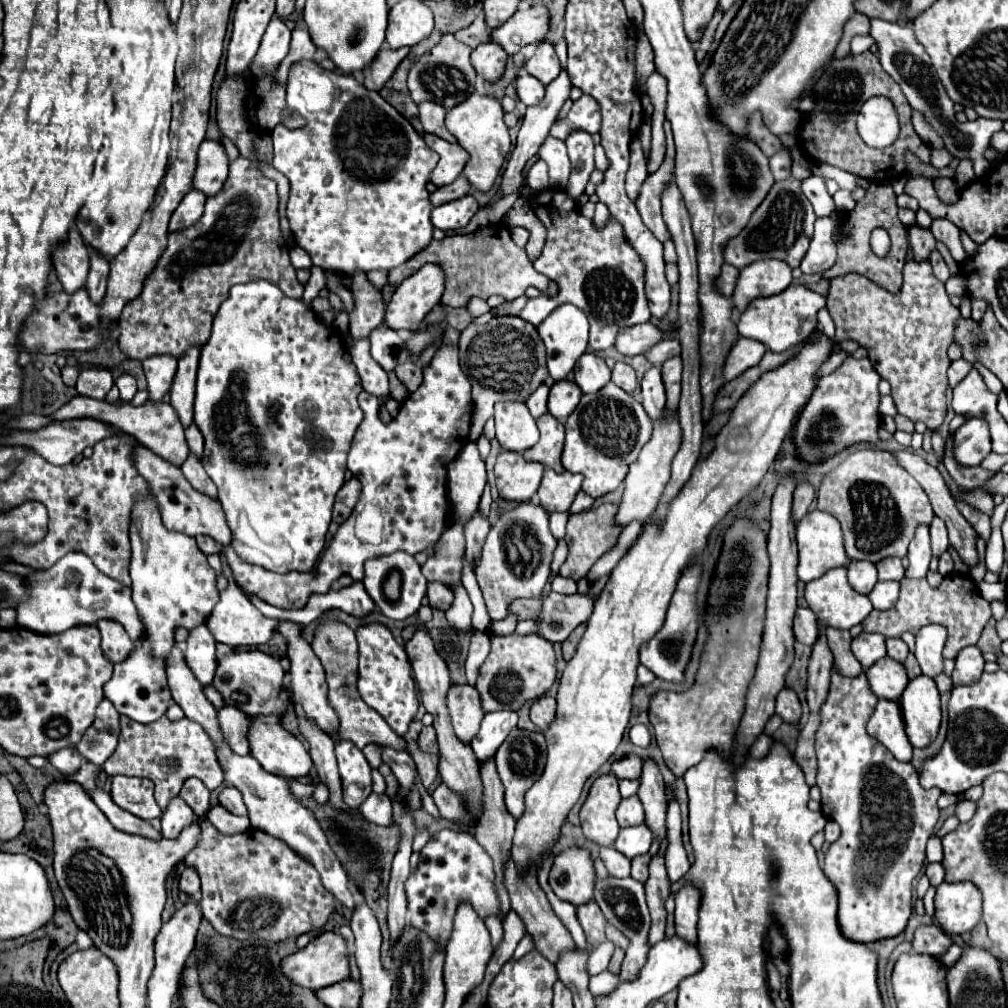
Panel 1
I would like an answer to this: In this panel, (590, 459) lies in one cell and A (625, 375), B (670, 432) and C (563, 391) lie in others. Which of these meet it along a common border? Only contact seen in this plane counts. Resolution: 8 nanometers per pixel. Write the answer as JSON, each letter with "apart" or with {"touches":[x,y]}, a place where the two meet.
{"A":{"touches":[621,388]},"B":{"touches":[640,451]},"C":{"touches":[574,408]}}

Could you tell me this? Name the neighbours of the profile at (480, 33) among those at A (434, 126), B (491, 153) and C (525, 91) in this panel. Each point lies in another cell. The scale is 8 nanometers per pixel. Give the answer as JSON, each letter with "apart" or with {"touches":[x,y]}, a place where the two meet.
{"A":"apart","B":"apart","C":"apart"}

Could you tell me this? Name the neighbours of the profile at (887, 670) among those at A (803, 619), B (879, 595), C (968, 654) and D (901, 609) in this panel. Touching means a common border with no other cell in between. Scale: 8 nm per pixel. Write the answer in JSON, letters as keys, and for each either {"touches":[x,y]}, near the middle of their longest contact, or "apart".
{"A":"apart","B":"apart","C":"apart","D":"apart"}

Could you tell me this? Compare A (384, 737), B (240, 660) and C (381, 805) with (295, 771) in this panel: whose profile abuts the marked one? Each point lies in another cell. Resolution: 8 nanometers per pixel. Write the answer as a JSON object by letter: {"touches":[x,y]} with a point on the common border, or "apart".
{"A":"apart","B":{"touches":[259,717]},"C":"apart"}

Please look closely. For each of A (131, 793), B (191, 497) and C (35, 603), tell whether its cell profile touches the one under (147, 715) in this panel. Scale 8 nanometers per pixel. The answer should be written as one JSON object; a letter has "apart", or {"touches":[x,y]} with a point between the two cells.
{"A":"apart","B":{"touches":[162,520]},"C":{"touches":[139,616]}}

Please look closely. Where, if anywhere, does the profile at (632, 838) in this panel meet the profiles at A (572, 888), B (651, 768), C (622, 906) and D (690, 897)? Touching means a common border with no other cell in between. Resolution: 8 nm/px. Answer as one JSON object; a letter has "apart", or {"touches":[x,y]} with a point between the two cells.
{"A":"apart","B":{"touches":[650,829]},"C":"apart","D":"apart"}

